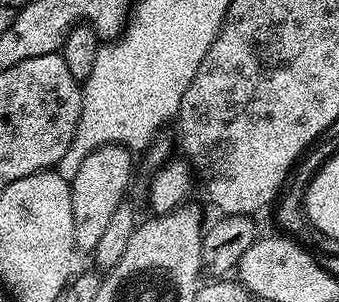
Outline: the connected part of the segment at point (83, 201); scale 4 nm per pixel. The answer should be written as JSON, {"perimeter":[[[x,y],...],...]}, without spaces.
{"perimeter":[[[98,145],[79,167],[79,171],[71,174],[71,215],[73,216],[73,244],[85,255],[92,254],[94,247],[103,239],[107,226],[111,223],[111,215],[115,215],[115,207],[126,200],[125,192],[129,189],[129,180],[133,177],[134,154],[124,145]]]}

